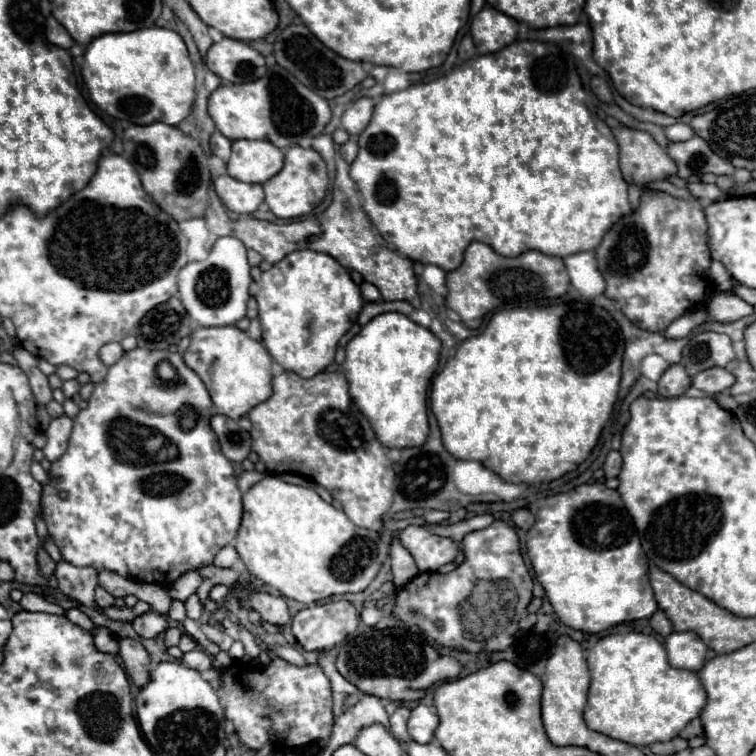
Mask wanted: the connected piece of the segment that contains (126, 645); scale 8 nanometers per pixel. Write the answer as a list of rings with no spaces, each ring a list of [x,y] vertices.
[[[120,639],[120,657],[132,683],[136,687],[146,687],[150,681],[150,655],[140,641],[134,639]]]

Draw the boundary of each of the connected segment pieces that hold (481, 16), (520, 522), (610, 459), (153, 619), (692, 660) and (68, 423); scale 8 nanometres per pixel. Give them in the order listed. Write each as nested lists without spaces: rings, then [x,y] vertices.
[[[484,7],[470,25],[478,53],[494,53],[516,41],[518,21],[494,7]]]
[[[526,507],[524,509],[516,509],[516,511],[512,511],[512,521],[520,529],[530,529],[530,525],[534,523],[534,515]]]
[[[610,451],[606,461],[604,461],[604,475],[606,477],[616,477],[618,469],[622,467],[622,457],[618,451]]]
[[[150,609],[150,611],[146,611],[144,615],[136,617],[136,619],[132,621],[132,625],[134,625],[134,631],[136,631],[142,639],[154,639],[154,637],[158,637],[162,631],[166,631],[168,619],[166,619],[166,615],[158,613],[156,609]]]
[[[674,631],[666,637],[664,645],[668,651],[670,665],[678,669],[690,669],[690,671],[702,669],[708,647],[694,631],[684,631],[684,633]]]
[[[66,415],[52,419],[48,429],[46,429],[46,445],[44,445],[44,457],[52,463],[56,459],[60,459],[68,447],[68,439],[70,439],[70,431],[72,431],[72,419],[68,419]]]

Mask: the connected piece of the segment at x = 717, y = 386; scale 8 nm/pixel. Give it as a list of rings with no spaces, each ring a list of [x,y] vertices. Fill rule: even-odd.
[[[714,367],[714,369],[706,369],[706,371],[700,371],[694,379],[692,379],[692,385],[700,391],[704,391],[706,395],[716,395],[716,393],[722,393],[726,389],[730,389],[734,385],[734,375],[722,367]]]

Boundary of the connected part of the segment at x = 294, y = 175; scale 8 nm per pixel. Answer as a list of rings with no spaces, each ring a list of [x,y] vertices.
[[[292,145],[290,149],[286,149],[286,159],[284,159],[282,171],[278,175],[274,175],[272,179],[268,179],[262,187],[266,193],[264,201],[268,203],[270,211],[278,219],[294,219],[294,217],[308,215],[326,197],[326,189],[328,189],[326,163],[314,149],[304,149],[304,147]]]

